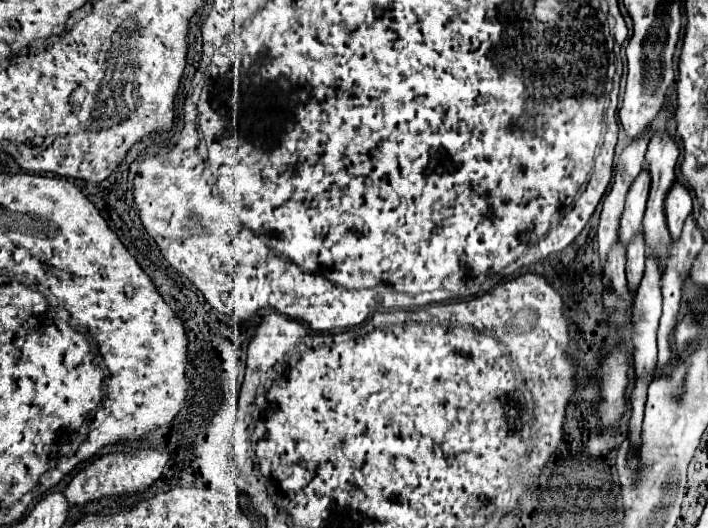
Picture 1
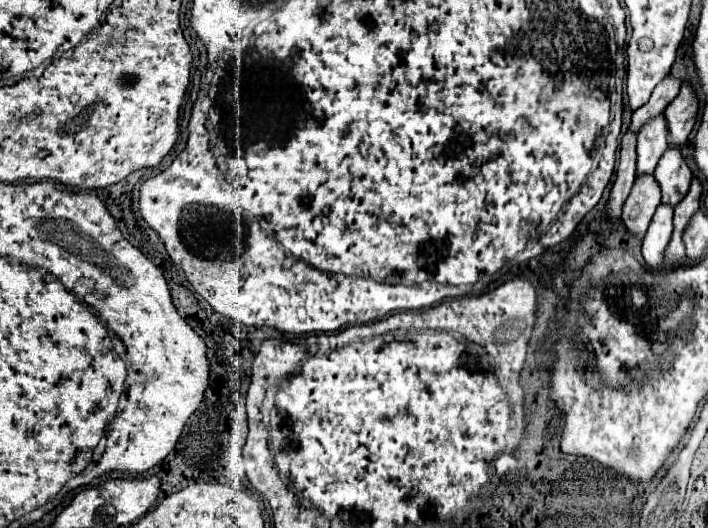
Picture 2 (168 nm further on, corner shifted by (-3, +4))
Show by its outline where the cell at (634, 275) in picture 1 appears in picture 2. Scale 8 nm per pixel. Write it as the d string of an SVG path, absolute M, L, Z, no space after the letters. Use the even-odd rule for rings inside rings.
M636 175L632 191L622 207L622 221L634 237L642 239L658 203L660 203L660 185L654 179L654 175Z

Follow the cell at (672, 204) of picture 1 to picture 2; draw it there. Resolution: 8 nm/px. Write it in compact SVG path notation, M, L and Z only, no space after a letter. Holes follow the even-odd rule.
M670 145L664 151L664 155L660 157L660 161L654 169L654 177L662 187L662 203L676 205L686 195L686 191L690 187L692 171L688 169L686 161L682 159L680 147Z

